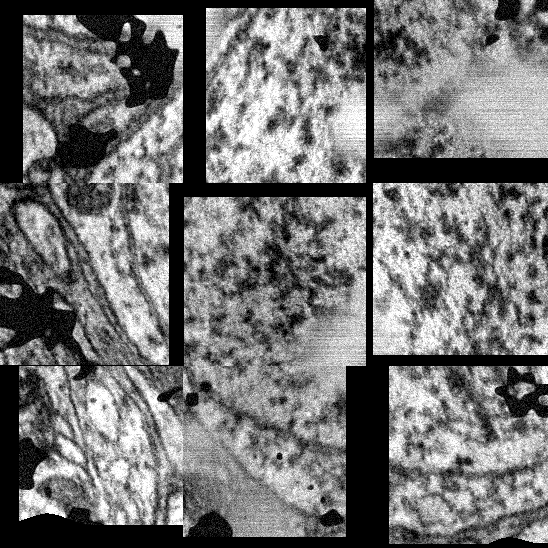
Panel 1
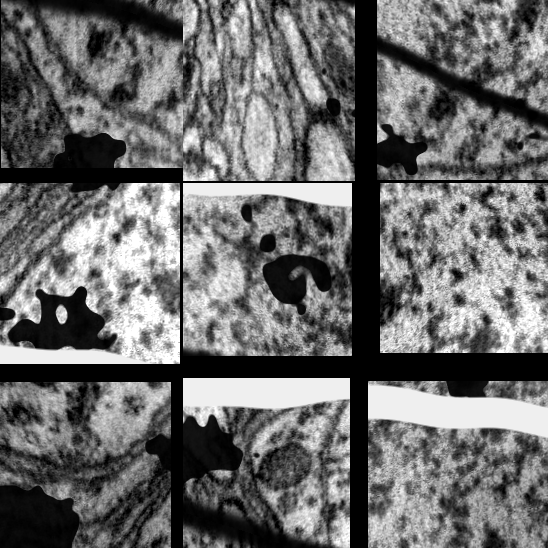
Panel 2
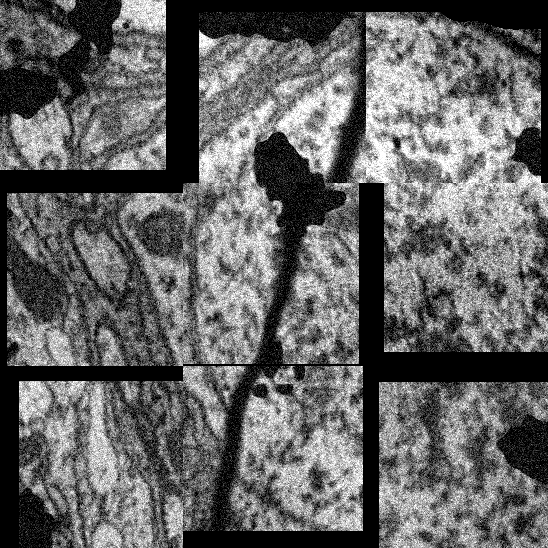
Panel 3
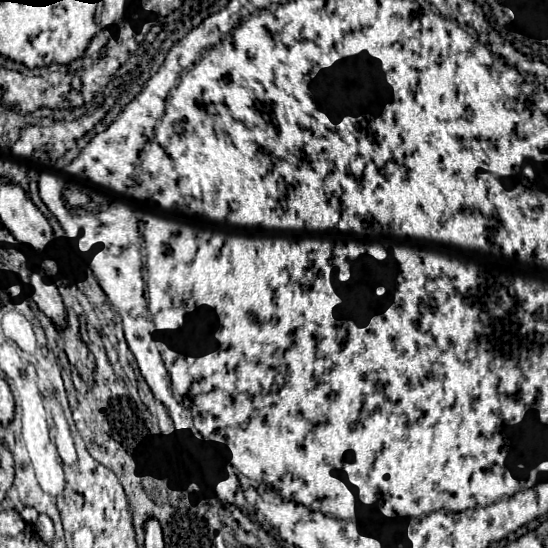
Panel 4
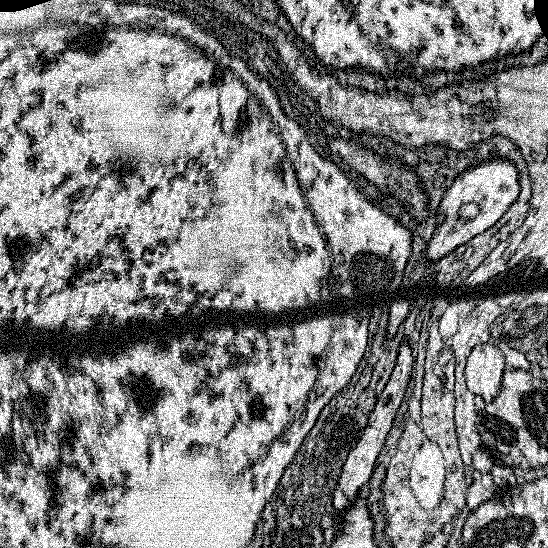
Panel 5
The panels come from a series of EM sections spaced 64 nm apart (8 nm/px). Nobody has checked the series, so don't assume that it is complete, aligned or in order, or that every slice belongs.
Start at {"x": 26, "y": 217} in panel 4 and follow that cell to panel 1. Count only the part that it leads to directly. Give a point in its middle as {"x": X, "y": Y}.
{"x": 42, "y": 228}

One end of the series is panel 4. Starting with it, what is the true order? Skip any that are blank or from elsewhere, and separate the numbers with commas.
4, 3, 1, 5, 2

